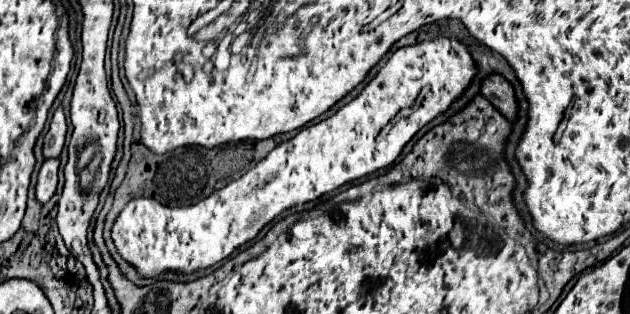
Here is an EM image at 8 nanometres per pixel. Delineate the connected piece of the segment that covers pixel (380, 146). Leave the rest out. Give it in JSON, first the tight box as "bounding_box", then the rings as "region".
{"bounding_box":[112,38,478,278],"region":[[[436,38],[398,48],[390,56],[386,66],[380,68],[376,78],[352,102],[342,106],[330,118],[302,128],[292,140],[276,146],[242,178],[230,182],[222,190],[216,190],[206,200],[182,208],[162,206],[152,198],[130,200],[112,224],[112,242],[118,254],[138,270],[140,278],[158,278],[164,272],[194,274],[198,270],[212,268],[228,258],[236,248],[254,240],[258,232],[286,208],[312,202],[348,182],[390,166],[420,128],[444,114],[452,106],[452,102],[456,102],[464,94],[476,74],[478,68],[474,58],[458,40]]]}

